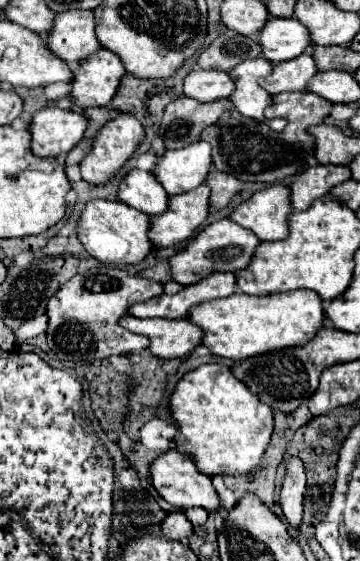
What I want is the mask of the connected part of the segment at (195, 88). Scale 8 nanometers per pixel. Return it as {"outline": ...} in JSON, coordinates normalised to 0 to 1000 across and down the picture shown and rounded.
{"outline":[[[547,121],[514,135],[508,164],[553,182],[592,182],[642,171],[642,164],[653,164],[653,146],[631,128]]]}

